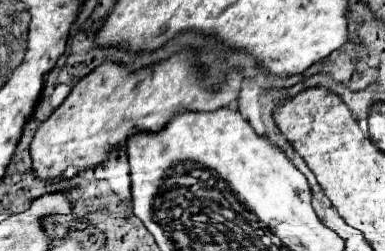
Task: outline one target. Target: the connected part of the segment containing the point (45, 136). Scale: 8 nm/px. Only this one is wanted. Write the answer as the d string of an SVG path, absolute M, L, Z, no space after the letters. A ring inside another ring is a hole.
M192 51L174 55L172 59L130 73L126 67L106 61L72 87L66 101L38 127L34 133L30 155L32 173L40 181L60 177L68 167L88 171L100 167L108 153L122 151L134 133L158 133L176 113L182 111L216 111L234 101L240 93L242 77L230 71L228 81L218 91L202 89L202 79L194 67Z

